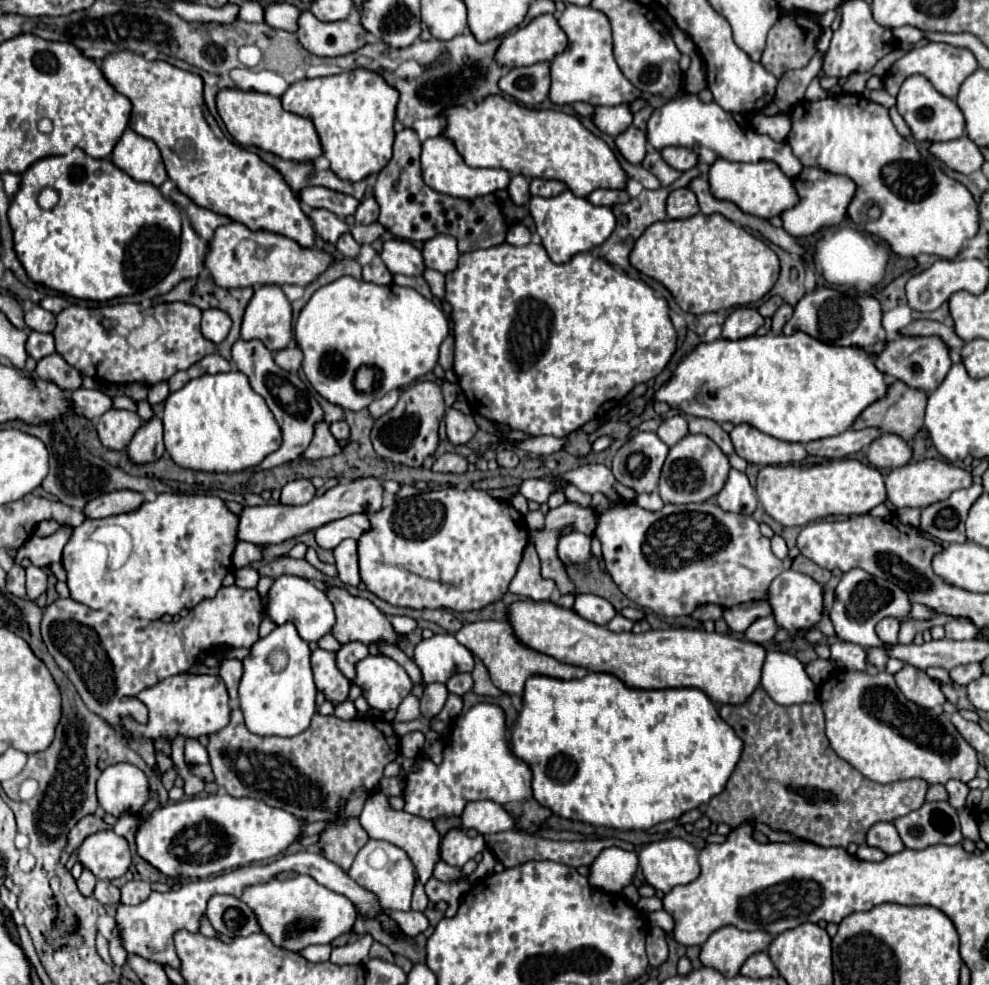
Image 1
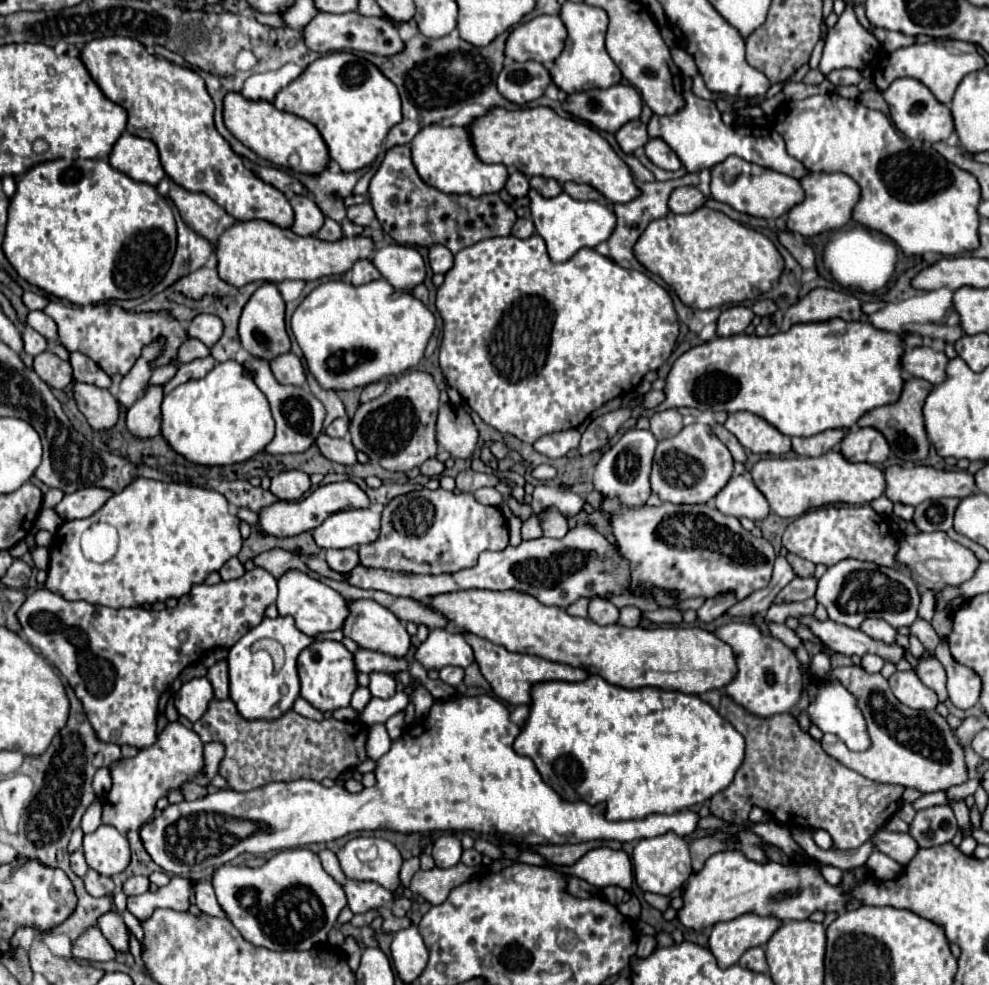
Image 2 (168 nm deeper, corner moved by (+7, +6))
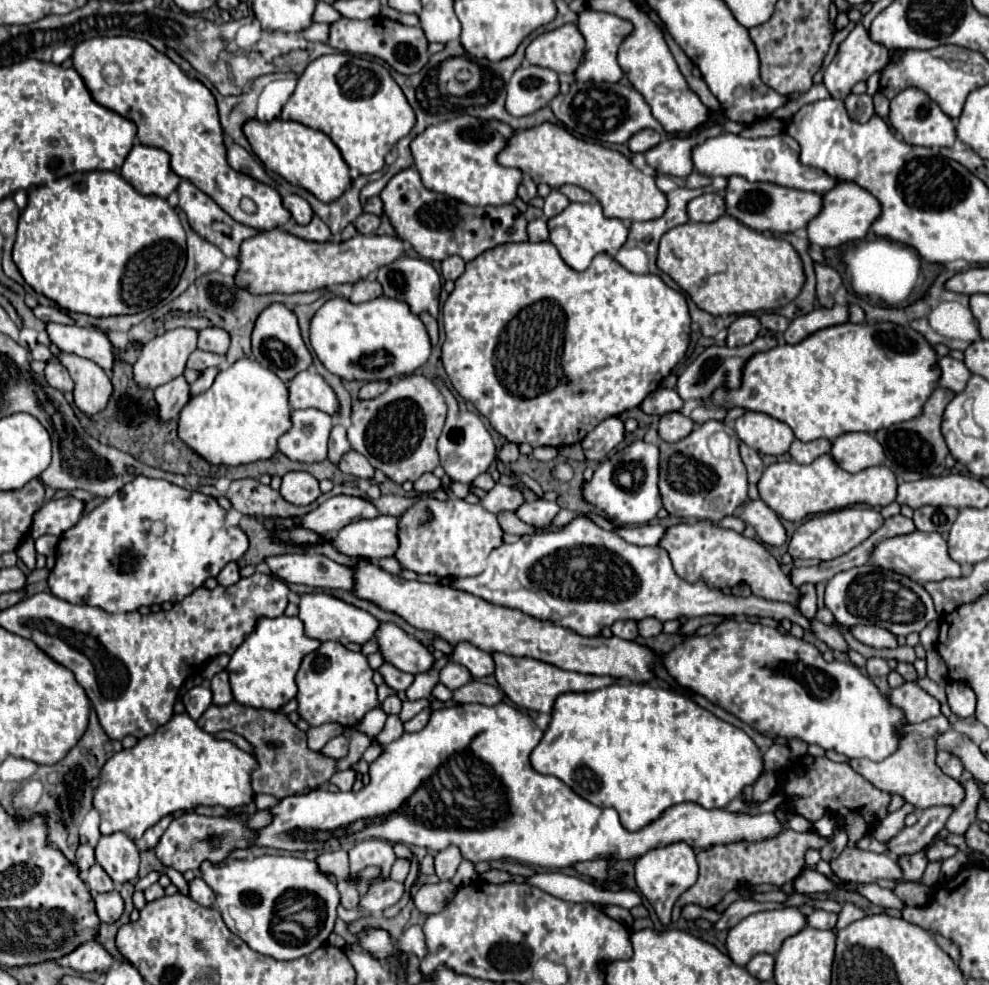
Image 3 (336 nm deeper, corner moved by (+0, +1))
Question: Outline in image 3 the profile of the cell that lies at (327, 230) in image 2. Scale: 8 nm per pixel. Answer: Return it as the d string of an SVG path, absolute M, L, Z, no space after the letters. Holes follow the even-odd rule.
M313 216L313 220L307 226L293 224L289 230L293 234L297 234L297 236L301 236L305 240L313 240L313 242L333 242L335 240L329 226L319 216Z

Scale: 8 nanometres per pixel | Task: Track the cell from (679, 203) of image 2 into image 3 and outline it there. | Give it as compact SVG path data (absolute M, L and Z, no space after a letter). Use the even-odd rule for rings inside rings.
M701 194L687 204L691 222L713 222L725 214L725 200L719 194Z

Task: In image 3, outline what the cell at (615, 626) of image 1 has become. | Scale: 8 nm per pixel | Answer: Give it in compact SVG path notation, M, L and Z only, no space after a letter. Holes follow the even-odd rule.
M643 618L637 622L637 628L639 628L639 636L651 638L651 636L657 636L661 632L663 624L657 622L657 618Z

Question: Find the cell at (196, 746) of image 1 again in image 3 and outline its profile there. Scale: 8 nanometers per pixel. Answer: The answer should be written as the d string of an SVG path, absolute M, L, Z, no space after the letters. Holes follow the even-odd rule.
M175 714L165 726L161 726L161 730L157 730L157 734L139 740L131 750L121 750L113 754L113 758L105 762L99 774L101 786L95 790L93 798L93 806L101 814L101 834L123 832L131 840L139 840L147 828L177 810L191 810L201 804L221 804L231 810L249 804L253 796L253 790L249 786L249 774L253 768L257 768L257 762L253 762L253 756L249 752L239 750L231 742L215 740L211 734L201 730L187 714Z

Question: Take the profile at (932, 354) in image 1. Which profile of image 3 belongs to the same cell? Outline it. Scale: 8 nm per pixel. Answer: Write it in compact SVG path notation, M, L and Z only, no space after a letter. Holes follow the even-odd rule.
M945 356L945 358L939 358L937 362L939 370L941 370L941 376L939 376L939 386L941 388L947 388L947 390L953 390L953 392L961 392L971 376L971 372L967 370L967 366L951 356Z

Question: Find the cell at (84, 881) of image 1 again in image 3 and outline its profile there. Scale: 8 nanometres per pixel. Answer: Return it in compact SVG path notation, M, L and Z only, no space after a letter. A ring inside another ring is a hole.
M91 844L79 846L79 848L77 848L77 862L75 862L75 866L81 870L81 874L85 874L93 864L95 864L93 846L91 846Z

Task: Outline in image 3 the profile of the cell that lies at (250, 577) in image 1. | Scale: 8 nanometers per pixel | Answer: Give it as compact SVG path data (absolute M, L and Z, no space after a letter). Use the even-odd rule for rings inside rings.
M229 562L221 572L219 572L219 576L217 576L217 582L221 584L221 586L233 586L233 584L237 584L239 582L239 566L237 566L237 562Z

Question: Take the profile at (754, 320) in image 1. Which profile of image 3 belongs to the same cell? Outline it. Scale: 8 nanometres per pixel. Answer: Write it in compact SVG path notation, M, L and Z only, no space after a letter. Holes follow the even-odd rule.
M743 314L739 316L731 326L729 326L729 336L727 336L727 344L729 346L741 346L741 344L749 344L757 338L761 330L761 322L751 316L751 314Z

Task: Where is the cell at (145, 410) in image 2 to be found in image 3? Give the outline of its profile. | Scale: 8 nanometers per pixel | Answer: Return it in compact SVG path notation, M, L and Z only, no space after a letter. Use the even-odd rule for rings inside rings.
M183 376L159 386L155 390L155 402L159 406L157 416L159 422L169 422L179 416L179 410L189 402L189 384Z

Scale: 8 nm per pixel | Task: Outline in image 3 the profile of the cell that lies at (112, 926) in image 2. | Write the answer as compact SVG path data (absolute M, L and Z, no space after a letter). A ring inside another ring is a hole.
M115 890L109 894L95 894L95 904L103 924L113 924L123 914L123 898Z

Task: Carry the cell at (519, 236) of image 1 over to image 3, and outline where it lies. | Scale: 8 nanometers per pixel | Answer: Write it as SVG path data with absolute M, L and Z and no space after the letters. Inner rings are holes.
M539 218L539 220L529 222L529 226L527 226L527 234L529 234L529 240L531 240L531 242L541 242L541 240L547 240L547 238L549 238L547 218Z

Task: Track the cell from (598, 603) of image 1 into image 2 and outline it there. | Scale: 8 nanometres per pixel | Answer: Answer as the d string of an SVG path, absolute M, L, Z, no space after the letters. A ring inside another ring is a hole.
M592 599L588 607L588 615L598 625L610 625L618 621L618 607L614 607L610 601L604 599Z

